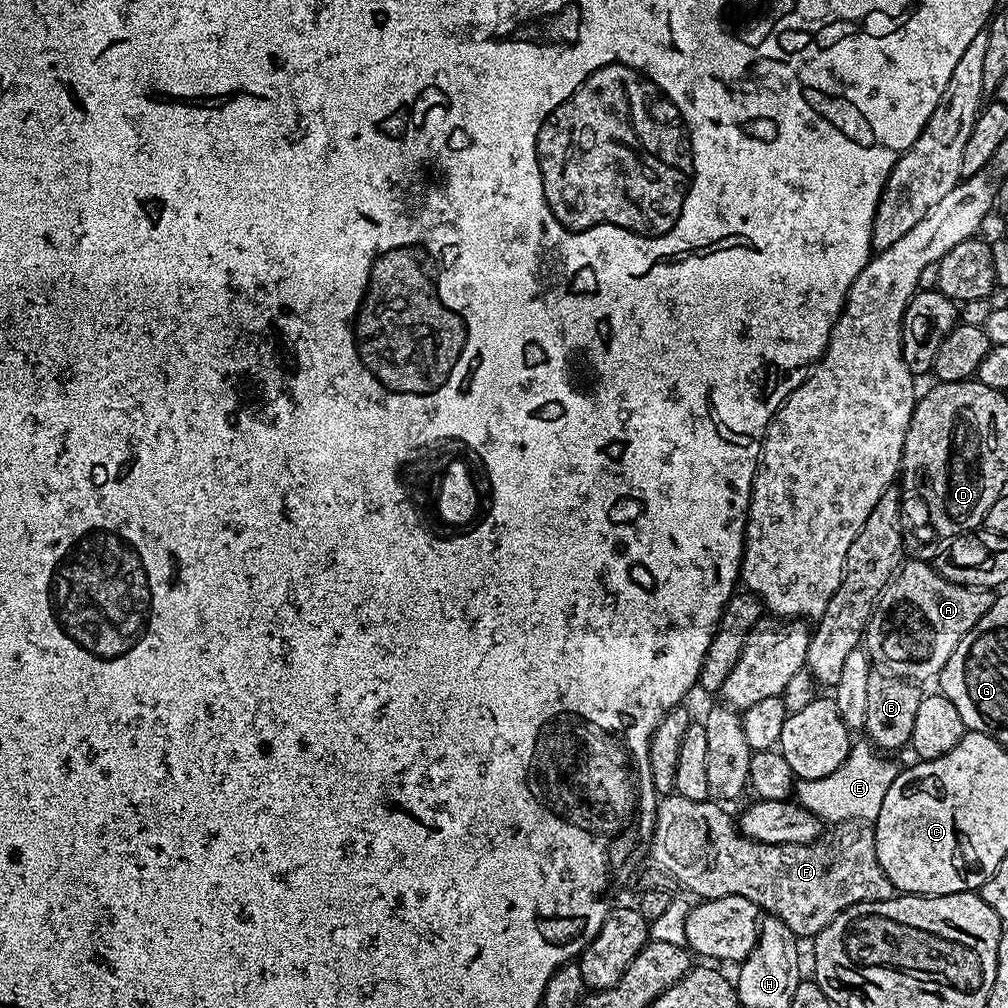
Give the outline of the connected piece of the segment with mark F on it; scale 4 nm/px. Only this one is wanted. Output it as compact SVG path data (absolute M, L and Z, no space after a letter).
M675 794L665 795L656 805L656 825L650 841L651 863L672 875L681 889L693 892L701 901L741 895L760 910L786 922L798 938L815 938L850 906L892 899L894 889L878 862L876 834L871 827L844 826L833 840L821 838L814 844L759 844L740 833L734 816L724 808L727 807L711 798L690 802L690 798Z

